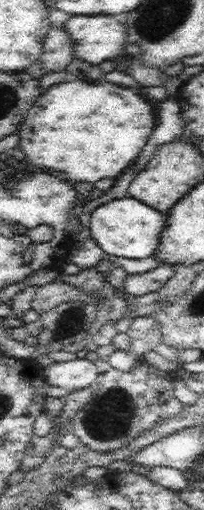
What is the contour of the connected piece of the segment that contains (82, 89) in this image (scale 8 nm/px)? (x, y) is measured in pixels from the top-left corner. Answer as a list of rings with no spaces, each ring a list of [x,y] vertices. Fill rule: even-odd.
[[[85,79],[65,81],[49,87],[31,105],[25,119],[19,123],[18,147],[39,167],[63,171],[69,179],[75,177],[77,181],[97,181],[101,177],[119,175],[139,155],[153,131],[151,123],[151,105],[131,89],[113,89],[111,83],[95,83]]]

